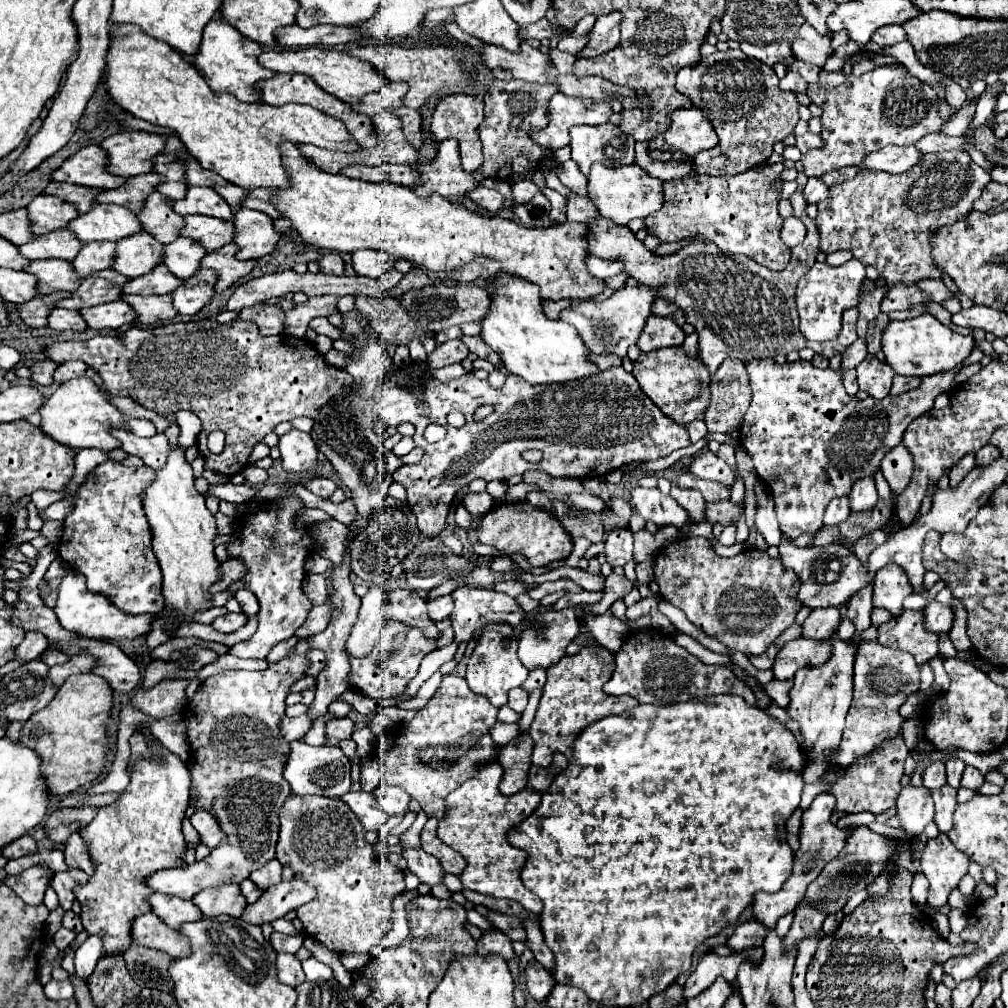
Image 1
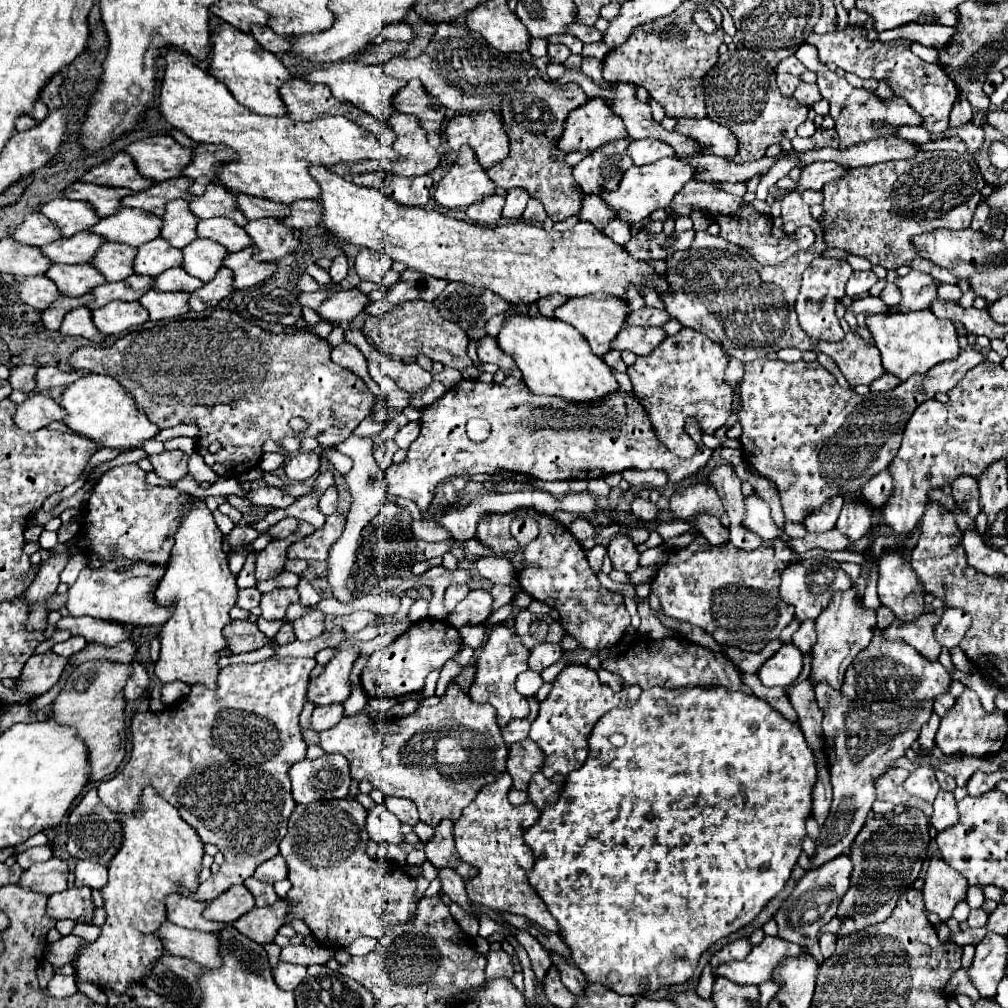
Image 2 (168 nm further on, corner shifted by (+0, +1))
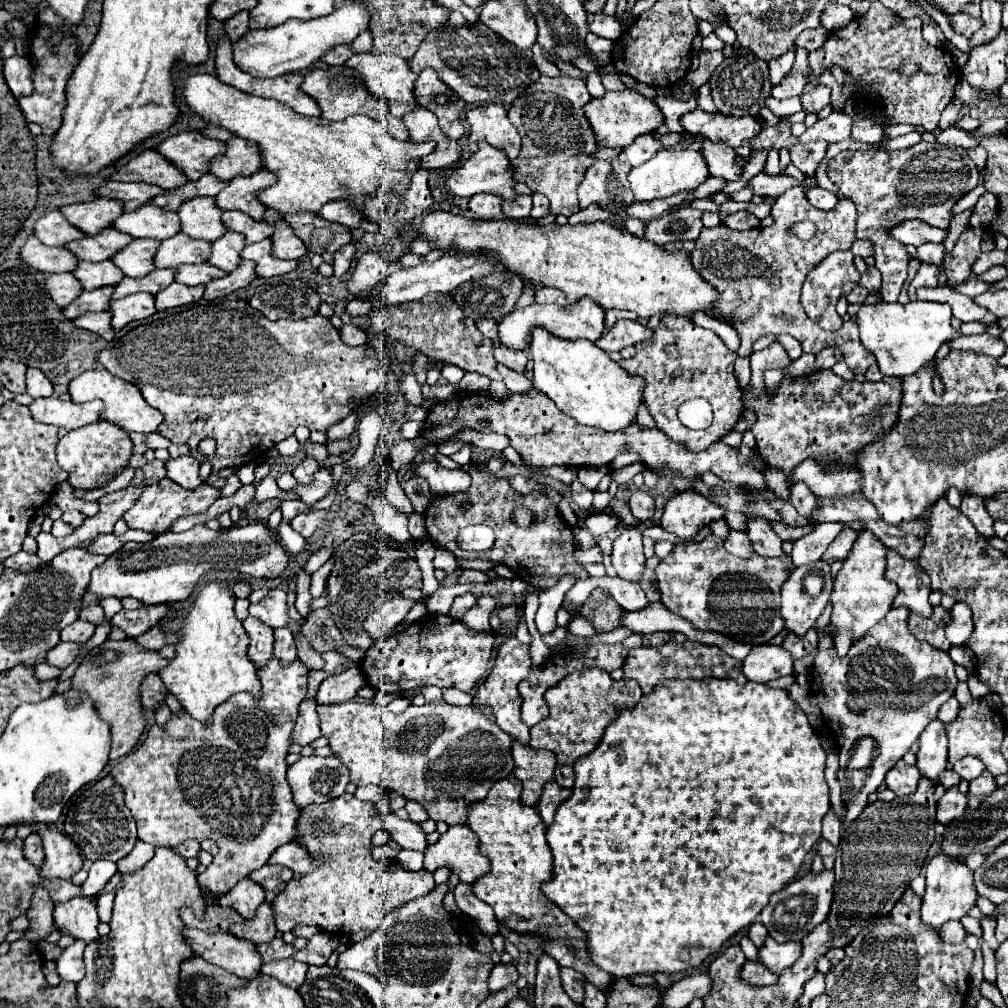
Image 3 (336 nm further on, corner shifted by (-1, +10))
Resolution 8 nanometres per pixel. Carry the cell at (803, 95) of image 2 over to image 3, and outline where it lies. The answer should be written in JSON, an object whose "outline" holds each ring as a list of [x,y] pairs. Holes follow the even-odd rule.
{"outline":[[[819,83],[815,87],[809,87],[801,95],[801,103],[803,103],[803,109],[807,113],[819,113],[829,103],[829,97],[831,97],[831,87]]]}

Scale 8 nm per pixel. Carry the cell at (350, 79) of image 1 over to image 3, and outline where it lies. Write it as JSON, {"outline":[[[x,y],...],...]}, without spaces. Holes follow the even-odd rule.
{"outline":[[[357,53],[347,63],[363,75],[367,91],[373,97],[385,97],[389,101],[393,117],[403,117],[403,113],[417,105],[413,97],[413,83],[417,75],[401,57]]]}

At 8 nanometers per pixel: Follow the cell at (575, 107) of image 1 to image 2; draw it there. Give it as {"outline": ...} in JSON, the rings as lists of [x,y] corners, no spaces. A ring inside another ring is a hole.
{"outline":[[[592,98],[570,112],[558,148],[564,152],[594,152],[608,142],[628,138],[624,122],[608,102]]]}

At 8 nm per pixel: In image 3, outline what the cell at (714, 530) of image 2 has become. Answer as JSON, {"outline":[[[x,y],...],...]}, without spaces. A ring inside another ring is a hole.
{"outline":[[[729,527],[729,533],[727,533],[727,537],[723,539],[723,543],[725,543],[725,549],[729,551],[729,553],[733,553],[733,555],[739,555],[739,557],[749,557],[751,555],[751,543],[747,541],[747,535],[745,535],[745,531],[737,531],[737,529],[733,529],[733,527]]]}

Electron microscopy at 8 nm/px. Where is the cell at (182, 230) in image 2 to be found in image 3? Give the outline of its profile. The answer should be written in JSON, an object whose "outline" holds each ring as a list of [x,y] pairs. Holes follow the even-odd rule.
{"outline":[[[193,197],[185,201],[179,211],[181,233],[199,241],[215,241],[225,229],[221,223],[221,209],[215,205],[215,197]]]}

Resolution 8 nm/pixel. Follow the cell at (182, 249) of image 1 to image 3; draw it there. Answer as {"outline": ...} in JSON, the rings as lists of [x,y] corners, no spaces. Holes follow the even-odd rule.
{"outline":[[[227,231],[223,237],[211,243],[211,257],[207,259],[209,265],[223,269],[223,271],[233,271],[235,265],[239,265],[239,253],[245,245],[245,237],[235,231]]]}

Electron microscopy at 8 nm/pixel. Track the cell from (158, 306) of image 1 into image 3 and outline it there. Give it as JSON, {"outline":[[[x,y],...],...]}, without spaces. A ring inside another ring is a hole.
{"outline":[[[175,281],[167,289],[161,289],[155,295],[155,307],[157,307],[157,311],[165,311],[165,309],[171,309],[171,307],[179,307],[179,305],[199,301],[203,297],[203,289],[205,289],[205,285],[189,287],[189,285]]]}

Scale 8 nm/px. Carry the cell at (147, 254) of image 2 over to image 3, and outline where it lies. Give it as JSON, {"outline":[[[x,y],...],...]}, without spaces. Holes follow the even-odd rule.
{"outline":[[[177,233],[169,239],[163,239],[159,243],[159,249],[155,253],[155,267],[163,269],[163,267],[177,267],[183,263],[205,263],[209,257],[209,243],[205,241],[195,241],[189,239],[183,233]]]}

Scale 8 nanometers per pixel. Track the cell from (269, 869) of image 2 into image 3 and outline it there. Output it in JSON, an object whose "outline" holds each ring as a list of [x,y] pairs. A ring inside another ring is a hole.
{"outline":[[[295,841],[281,845],[281,847],[269,857],[267,863],[269,863],[269,865],[287,867],[287,869],[291,869],[293,873],[299,873],[299,875],[307,875],[307,873],[311,871],[311,867],[315,865],[313,857],[311,857],[301,845],[297,845]]]}

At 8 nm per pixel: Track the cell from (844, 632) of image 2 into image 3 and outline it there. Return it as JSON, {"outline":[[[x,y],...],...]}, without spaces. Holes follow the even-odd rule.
{"outline":[[[867,531],[859,533],[859,541],[855,541],[849,557],[845,559],[841,571],[835,577],[835,587],[831,593],[831,625],[835,627],[833,645],[839,657],[843,657],[849,647],[857,639],[861,639],[877,621],[881,621],[891,609],[891,601],[895,597],[895,583],[885,577],[885,551],[887,549],[875,535]]]}

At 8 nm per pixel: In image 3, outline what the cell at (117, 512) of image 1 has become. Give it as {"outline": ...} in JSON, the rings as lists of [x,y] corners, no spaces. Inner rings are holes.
{"outline":[[[161,479],[155,485],[147,485],[141,493],[141,497],[135,501],[135,505],[123,513],[123,519],[127,521],[127,525],[131,529],[141,529],[147,533],[155,533],[161,535],[165,531],[169,531],[169,527],[183,515],[193,515],[193,513],[201,513],[205,511],[215,499],[219,499],[219,489],[203,483],[197,489],[183,489],[181,485],[177,485],[171,479]]]}

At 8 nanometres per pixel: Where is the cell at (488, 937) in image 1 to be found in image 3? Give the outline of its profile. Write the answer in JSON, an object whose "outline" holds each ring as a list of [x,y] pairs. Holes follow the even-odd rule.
{"outline":[[[497,963],[497,965],[493,967],[493,971],[491,971],[491,977],[489,977],[489,989],[491,989],[491,991],[499,991],[499,989],[503,989],[505,985],[515,983],[517,977],[519,977],[519,973],[517,973],[515,965],[511,965],[511,963],[509,963],[509,965]]]}

